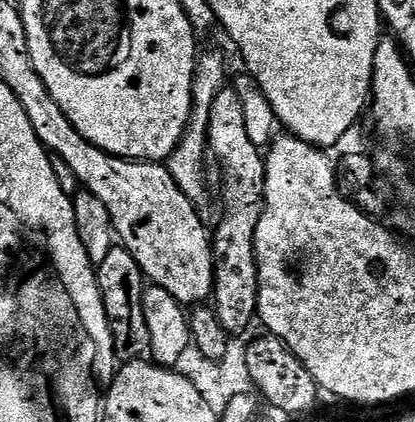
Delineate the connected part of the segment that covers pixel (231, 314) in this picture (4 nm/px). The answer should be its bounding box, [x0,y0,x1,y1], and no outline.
[208,86,264,334]

